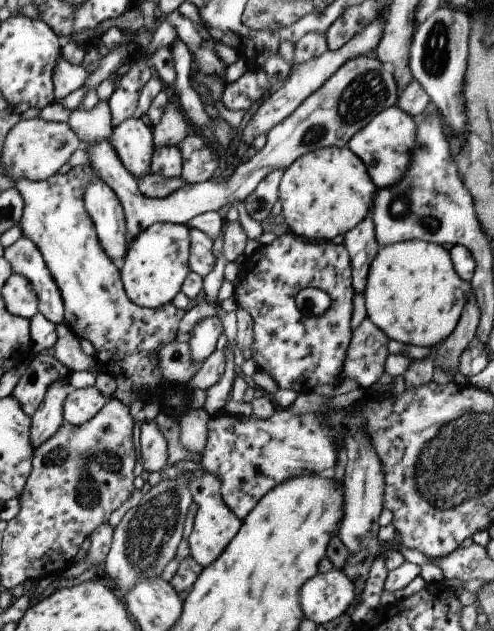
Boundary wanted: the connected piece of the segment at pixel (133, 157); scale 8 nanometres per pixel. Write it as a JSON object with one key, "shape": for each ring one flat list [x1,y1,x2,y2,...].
{"shape":[[128,118,109,137,124,167,137,179,151,173,155,149,152,125,144,118]]}

